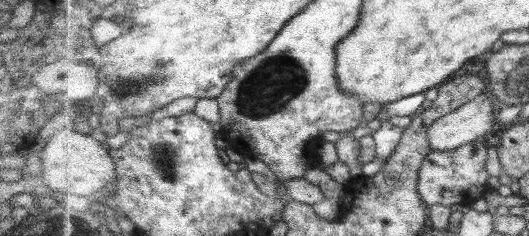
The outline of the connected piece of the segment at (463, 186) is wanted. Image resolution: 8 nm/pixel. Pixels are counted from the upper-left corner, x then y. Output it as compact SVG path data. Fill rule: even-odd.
M478 140L457 150L433 150L424 162L420 172L419 190L424 201L431 207L436 204L449 205L453 208L459 204L470 206L482 199L490 191L489 142Z

